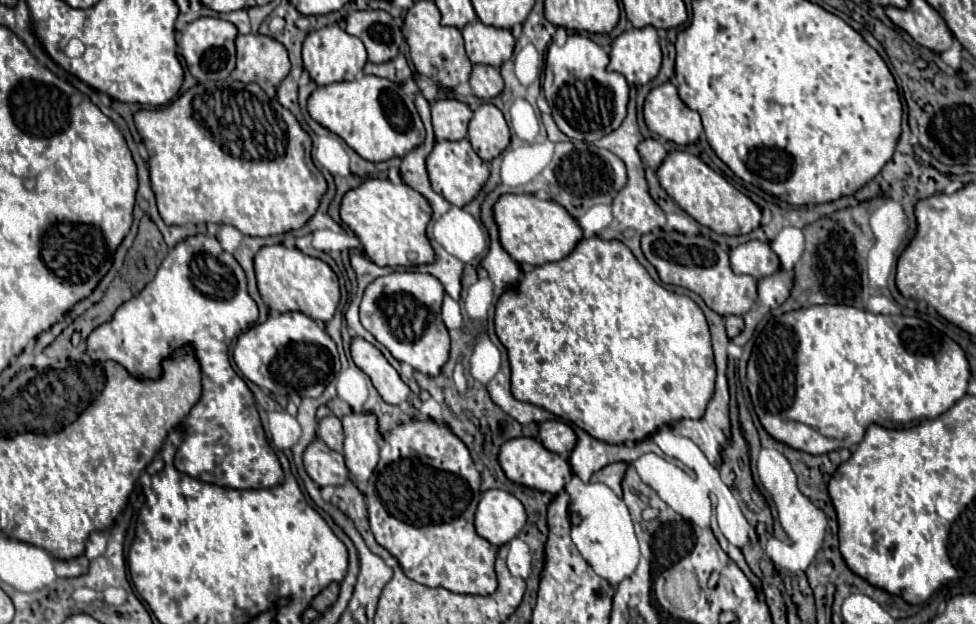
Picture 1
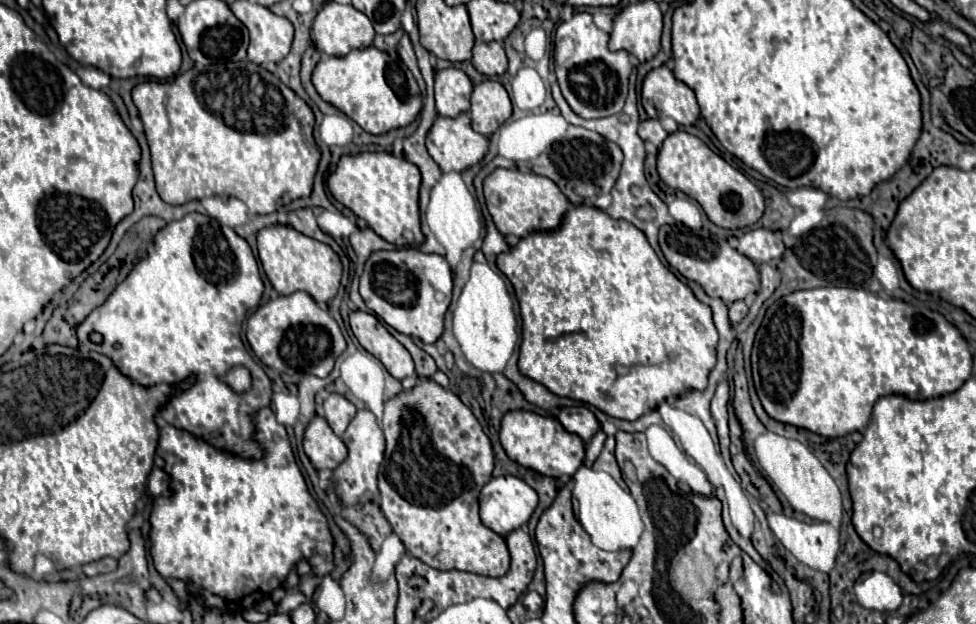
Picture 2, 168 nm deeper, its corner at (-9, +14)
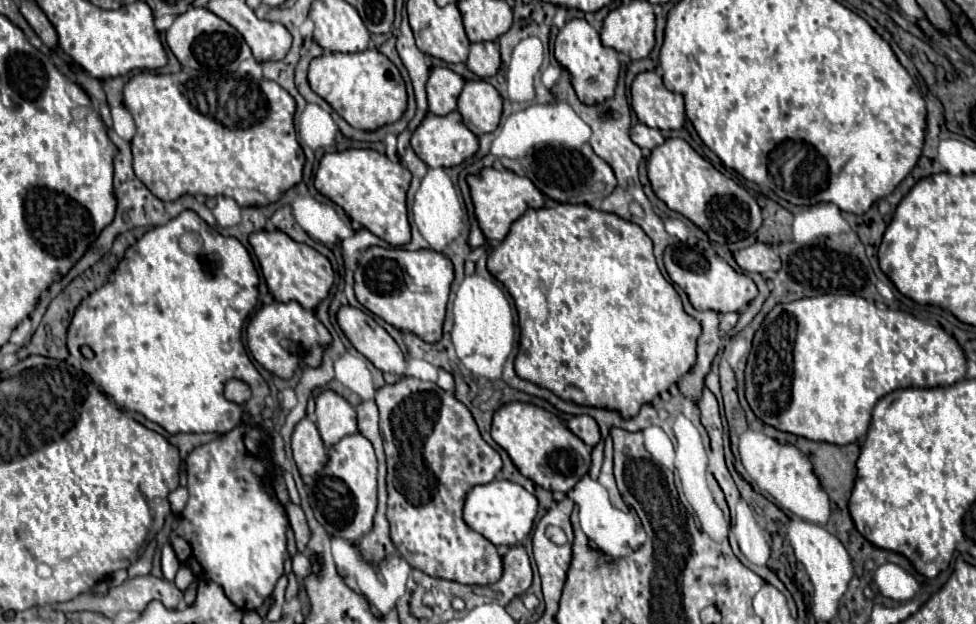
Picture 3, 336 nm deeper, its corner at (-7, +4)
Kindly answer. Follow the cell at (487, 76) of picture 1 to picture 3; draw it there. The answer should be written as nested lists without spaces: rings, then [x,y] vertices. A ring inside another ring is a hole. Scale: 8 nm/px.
[[[472,43],[466,65],[480,79],[488,79],[500,69],[500,51],[496,43]]]

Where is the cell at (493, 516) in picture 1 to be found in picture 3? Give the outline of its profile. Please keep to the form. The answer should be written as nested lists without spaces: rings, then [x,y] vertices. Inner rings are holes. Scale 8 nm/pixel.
[[[492,481],[488,485],[474,487],[464,503],[464,521],[470,529],[484,535],[496,547],[500,545],[520,545],[524,537],[530,533],[534,525],[534,517],[538,513],[538,501],[532,493],[528,493],[522,485],[512,481]]]

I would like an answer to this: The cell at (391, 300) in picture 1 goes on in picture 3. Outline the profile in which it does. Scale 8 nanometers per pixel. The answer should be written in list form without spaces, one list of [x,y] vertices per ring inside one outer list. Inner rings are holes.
[[[370,247],[358,259],[354,293],[360,305],[390,323],[394,329],[412,333],[426,343],[436,343],[442,339],[442,323],[452,279],[452,263],[438,251]]]

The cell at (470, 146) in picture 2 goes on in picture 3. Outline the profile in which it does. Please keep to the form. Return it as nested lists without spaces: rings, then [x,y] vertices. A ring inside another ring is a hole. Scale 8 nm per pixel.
[[[452,111],[444,117],[428,113],[422,125],[412,135],[412,147],[416,155],[428,165],[428,167],[456,167],[468,159],[472,159],[478,151],[478,139],[476,135],[462,123],[462,115],[458,111]]]

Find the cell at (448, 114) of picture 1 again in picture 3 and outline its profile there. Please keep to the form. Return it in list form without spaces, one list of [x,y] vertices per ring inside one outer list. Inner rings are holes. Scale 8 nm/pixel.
[[[436,67],[430,71],[430,79],[426,83],[428,107],[434,115],[442,117],[450,111],[456,111],[458,95],[464,87],[464,79],[448,67]]]

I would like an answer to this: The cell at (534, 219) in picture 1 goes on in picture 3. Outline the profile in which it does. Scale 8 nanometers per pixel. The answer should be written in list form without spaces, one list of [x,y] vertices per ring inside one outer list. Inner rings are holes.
[[[482,169],[478,175],[468,177],[472,203],[476,209],[476,217],[480,223],[482,233],[488,241],[504,241],[512,223],[524,215],[526,209],[542,209],[546,207],[546,197],[528,177],[520,177],[512,171],[500,171],[500,169]]]

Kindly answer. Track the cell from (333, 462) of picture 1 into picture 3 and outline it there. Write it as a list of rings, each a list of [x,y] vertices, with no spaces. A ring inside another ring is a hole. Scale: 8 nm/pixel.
[[[302,419],[292,433],[292,453],[300,475],[316,475],[328,463],[328,451],[322,443],[318,427],[310,419]]]

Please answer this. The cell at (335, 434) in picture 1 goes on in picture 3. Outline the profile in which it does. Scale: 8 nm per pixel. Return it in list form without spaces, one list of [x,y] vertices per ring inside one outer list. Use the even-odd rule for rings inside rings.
[[[324,391],[316,397],[316,425],[326,447],[332,447],[342,437],[358,433],[356,411],[334,391]]]

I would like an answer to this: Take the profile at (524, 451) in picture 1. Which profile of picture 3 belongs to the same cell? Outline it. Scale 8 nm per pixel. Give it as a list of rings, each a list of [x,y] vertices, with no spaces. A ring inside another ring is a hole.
[[[508,403],[500,407],[492,421],[492,439],[510,455],[524,477],[548,491],[568,493],[590,469],[590,447],[568,431],[556,415],[528,403]]]

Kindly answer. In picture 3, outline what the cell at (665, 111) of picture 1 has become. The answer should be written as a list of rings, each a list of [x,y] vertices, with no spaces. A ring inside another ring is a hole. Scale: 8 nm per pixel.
[[[654,71],[636,75],[632,83],[632,109],[638,121],[656,129],[682,129],[686,123],[684,97],[668,91]]]

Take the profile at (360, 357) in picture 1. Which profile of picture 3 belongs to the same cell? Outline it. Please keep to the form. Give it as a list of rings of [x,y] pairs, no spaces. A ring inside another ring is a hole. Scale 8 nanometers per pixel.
[[[340,307],[338,325],[356,351],[374,367],[390,375],[406,377],[406,361],[400,347],[380,325],[374,323],[372,315],[354,307]]]

